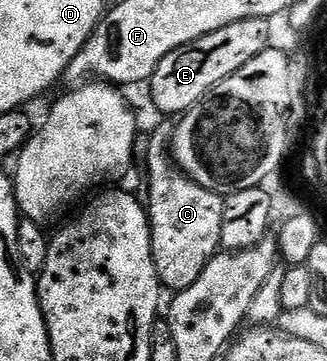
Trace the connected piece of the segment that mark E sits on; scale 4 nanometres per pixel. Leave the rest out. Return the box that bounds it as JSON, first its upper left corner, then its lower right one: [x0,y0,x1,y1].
[147,19,269,115]

